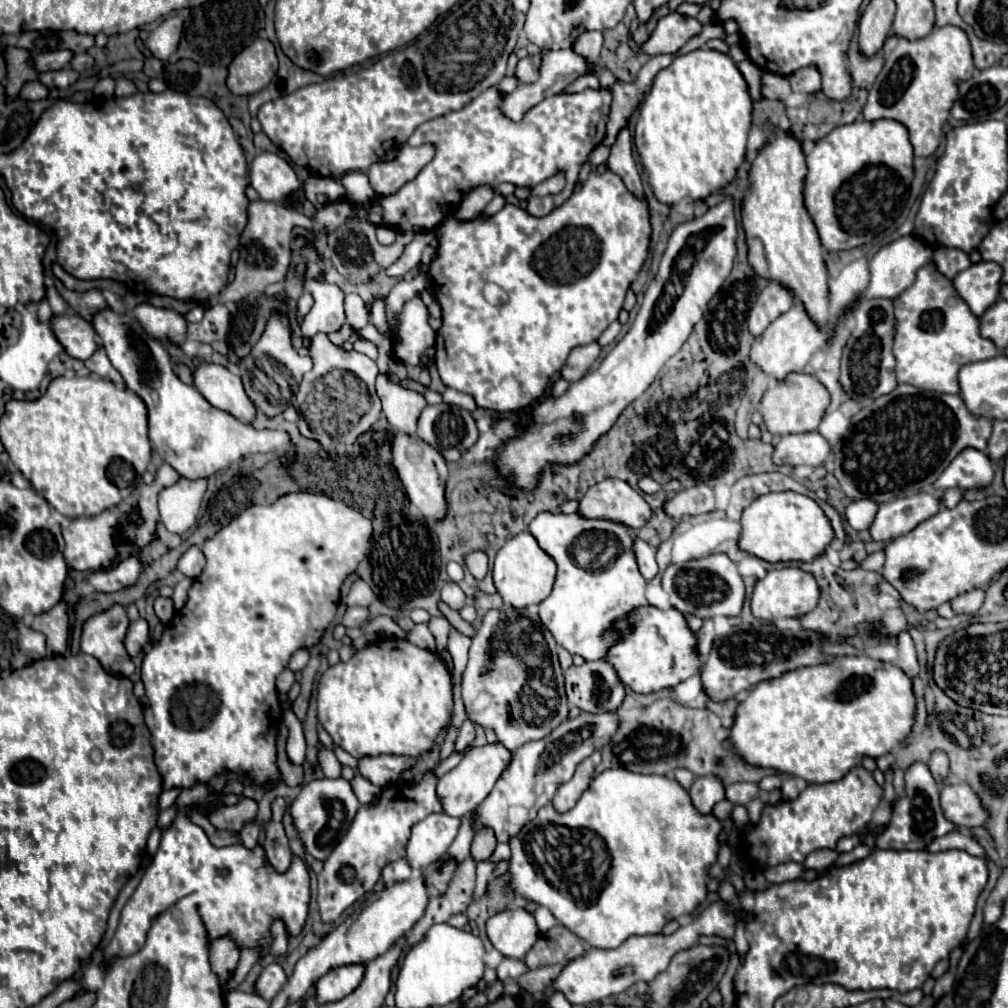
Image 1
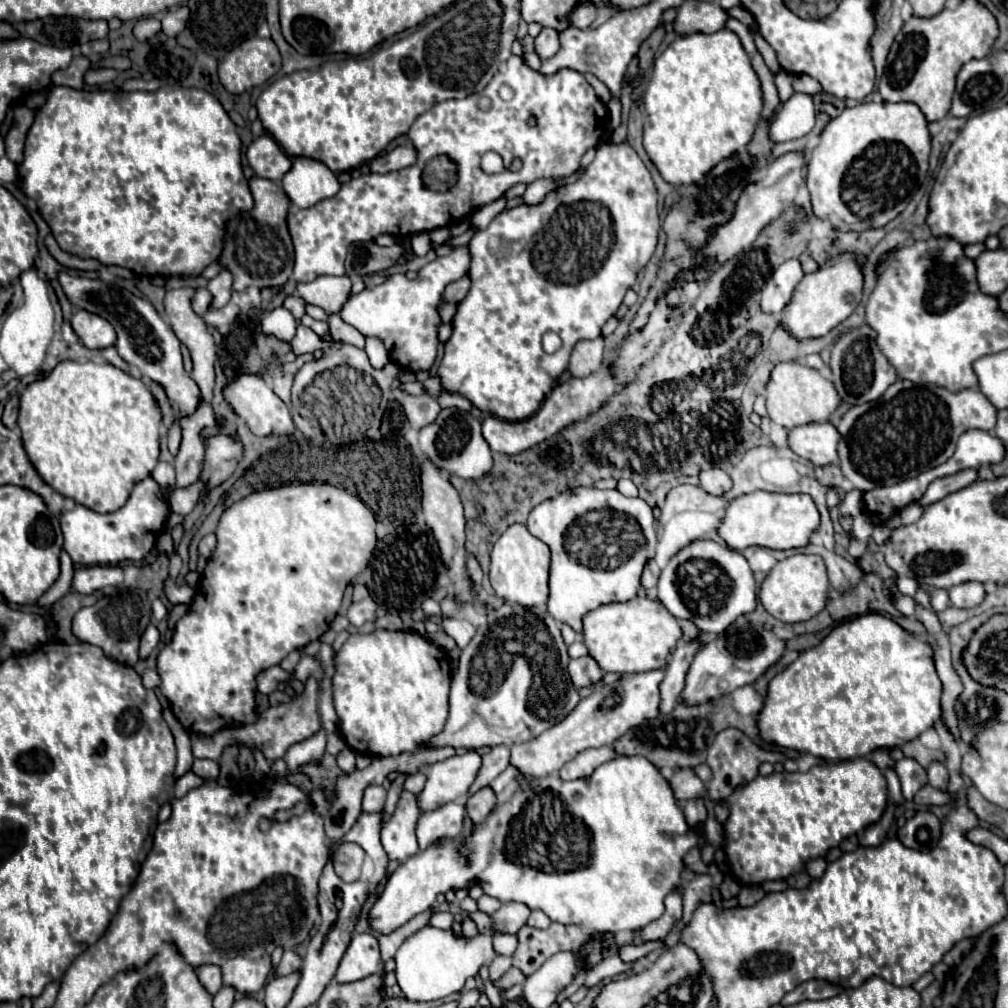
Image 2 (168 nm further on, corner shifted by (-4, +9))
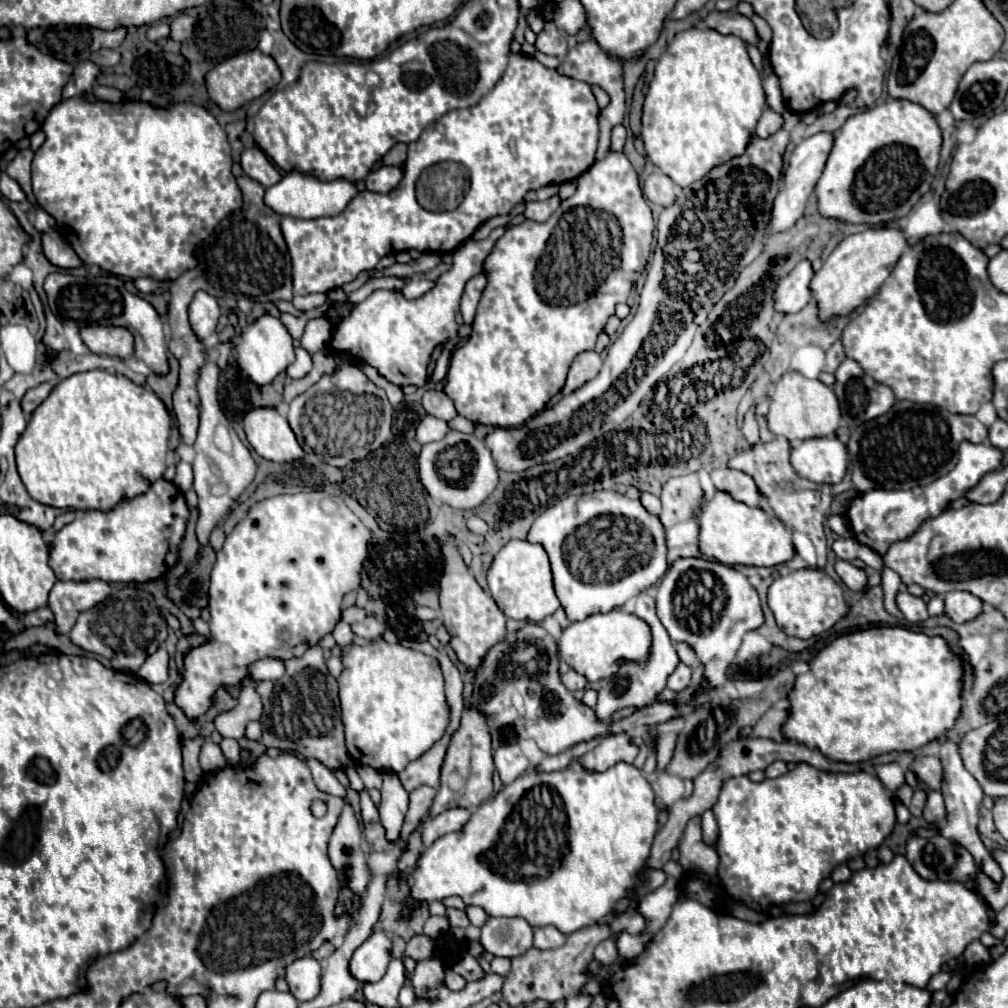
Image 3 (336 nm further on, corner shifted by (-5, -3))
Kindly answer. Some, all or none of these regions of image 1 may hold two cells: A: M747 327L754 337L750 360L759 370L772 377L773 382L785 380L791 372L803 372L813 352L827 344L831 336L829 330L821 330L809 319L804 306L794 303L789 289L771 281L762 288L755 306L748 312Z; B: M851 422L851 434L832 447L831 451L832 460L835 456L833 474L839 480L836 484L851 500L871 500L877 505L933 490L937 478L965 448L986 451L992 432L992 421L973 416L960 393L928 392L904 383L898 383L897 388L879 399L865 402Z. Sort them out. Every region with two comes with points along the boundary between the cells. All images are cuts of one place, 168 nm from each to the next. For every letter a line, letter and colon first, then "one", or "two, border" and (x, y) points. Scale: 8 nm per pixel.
A: two, border (794, 303), (787, 311), (781, 313), (754, 337)
B: one

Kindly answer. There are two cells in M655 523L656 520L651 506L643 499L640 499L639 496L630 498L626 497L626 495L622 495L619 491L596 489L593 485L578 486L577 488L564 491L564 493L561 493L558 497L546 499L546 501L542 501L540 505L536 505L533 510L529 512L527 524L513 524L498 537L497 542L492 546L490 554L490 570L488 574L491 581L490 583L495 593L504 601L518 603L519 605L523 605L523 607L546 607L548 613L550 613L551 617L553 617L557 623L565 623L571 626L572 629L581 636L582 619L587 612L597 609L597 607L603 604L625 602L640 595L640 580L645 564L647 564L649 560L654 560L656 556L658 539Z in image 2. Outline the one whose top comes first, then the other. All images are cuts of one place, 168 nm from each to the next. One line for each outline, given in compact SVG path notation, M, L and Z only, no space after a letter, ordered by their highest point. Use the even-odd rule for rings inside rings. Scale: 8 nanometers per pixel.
M593 485L578 486L536 505L529 512L526 526L531 535L549 546L549 600L545 607L551 617L557 623L571 626L581 636L582 619L587 612L603 604L625 602L638 597L645 564L656 556L658 539L655 523L651 506L639 496L630 498L619 491L596 489Z
M513 524L492 546L488 576L495 593L504 601L518 603L523 607L545 607L549 600L549 568L549 546L531 535L526 524Z

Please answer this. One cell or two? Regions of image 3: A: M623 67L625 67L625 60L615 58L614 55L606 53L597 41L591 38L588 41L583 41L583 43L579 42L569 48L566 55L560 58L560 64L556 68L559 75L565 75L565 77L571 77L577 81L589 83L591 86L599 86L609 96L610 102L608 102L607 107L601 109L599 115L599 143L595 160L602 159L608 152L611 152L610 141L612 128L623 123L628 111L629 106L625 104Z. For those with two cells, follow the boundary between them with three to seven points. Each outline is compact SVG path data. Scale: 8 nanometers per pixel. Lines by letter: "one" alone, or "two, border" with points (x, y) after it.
A: one

